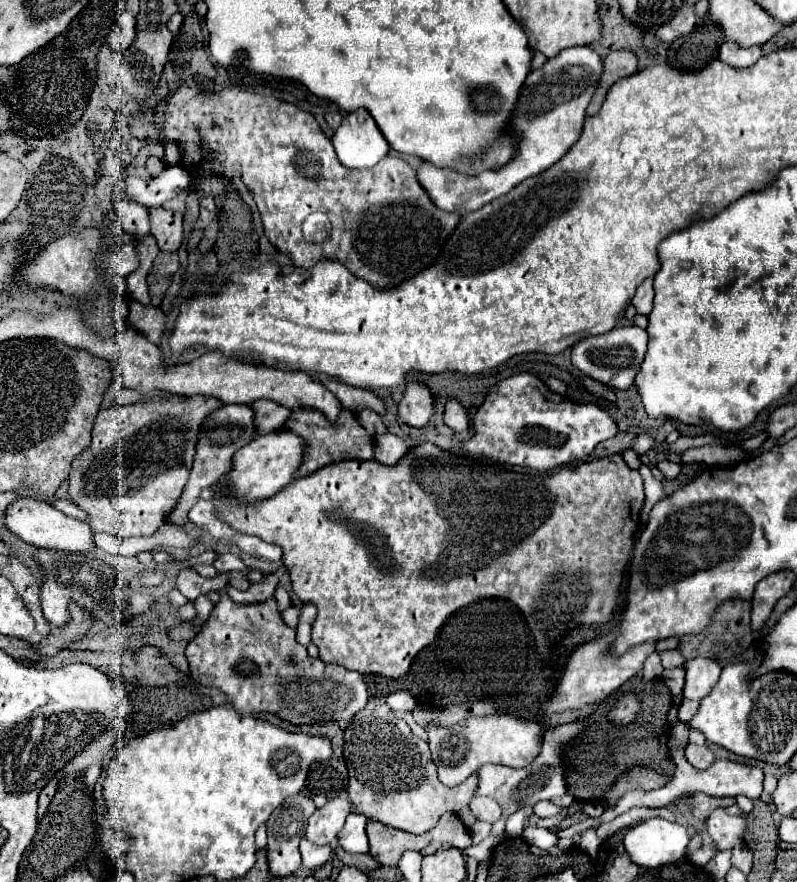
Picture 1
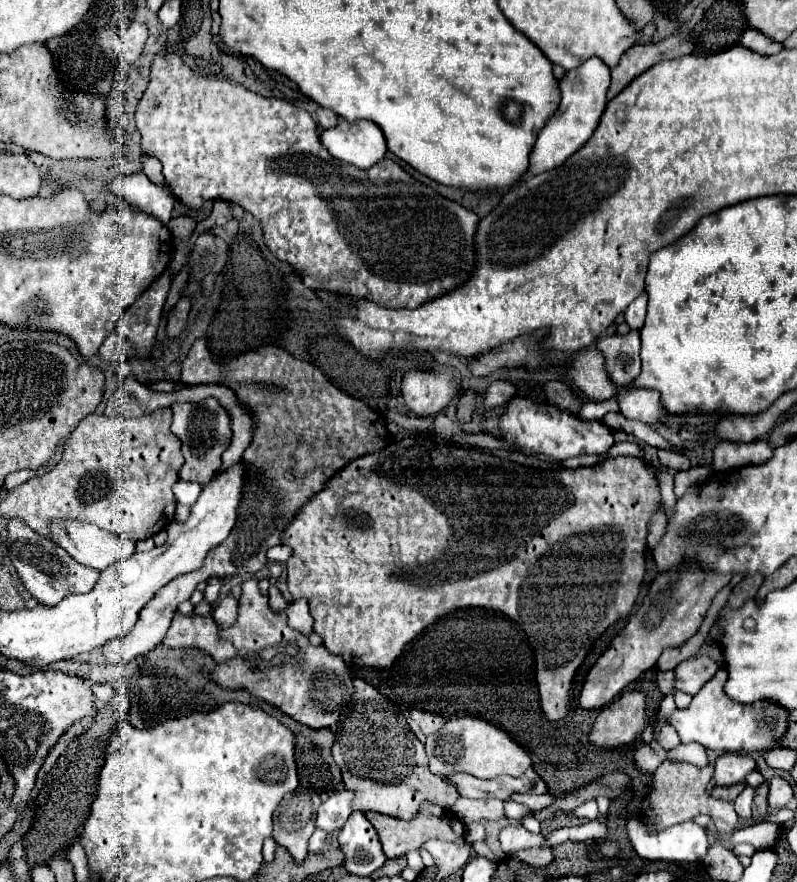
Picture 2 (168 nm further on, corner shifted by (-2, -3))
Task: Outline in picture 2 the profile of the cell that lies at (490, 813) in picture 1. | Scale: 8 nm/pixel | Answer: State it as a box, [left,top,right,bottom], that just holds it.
[450,798,504,824]

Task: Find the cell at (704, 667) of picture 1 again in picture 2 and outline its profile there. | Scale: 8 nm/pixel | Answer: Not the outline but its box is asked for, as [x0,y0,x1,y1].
[674,656,718,696]

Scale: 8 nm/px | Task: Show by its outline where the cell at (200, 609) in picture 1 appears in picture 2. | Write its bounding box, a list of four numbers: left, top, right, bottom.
[204,576,224,602]

